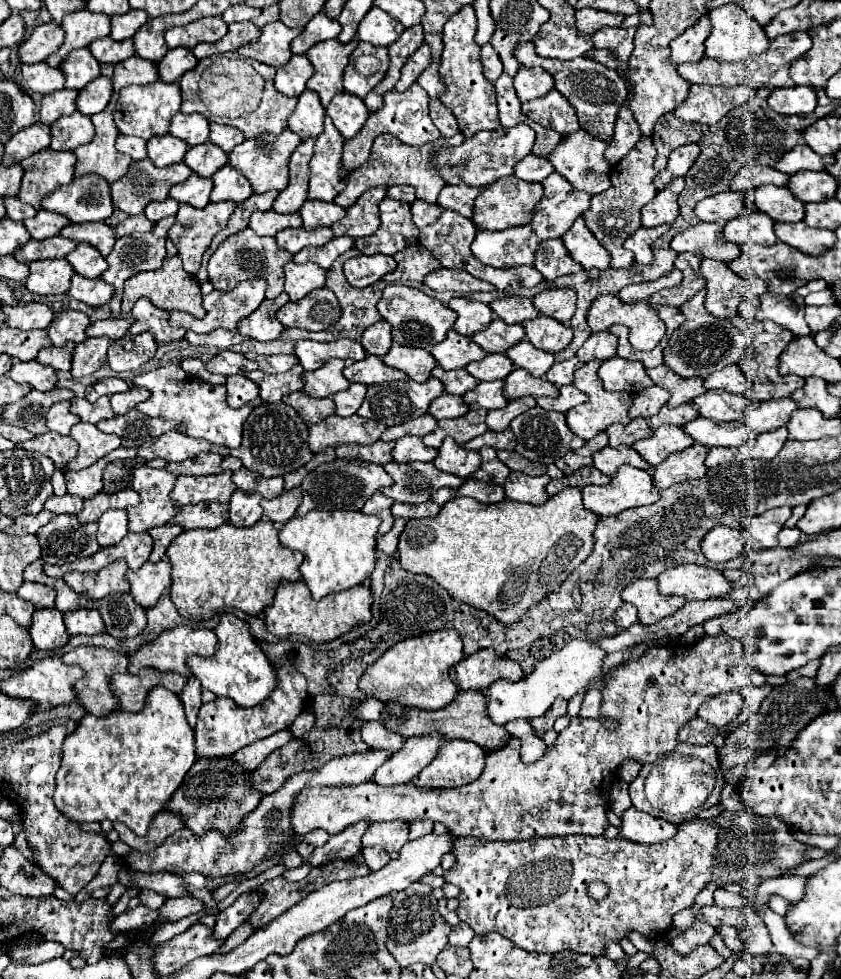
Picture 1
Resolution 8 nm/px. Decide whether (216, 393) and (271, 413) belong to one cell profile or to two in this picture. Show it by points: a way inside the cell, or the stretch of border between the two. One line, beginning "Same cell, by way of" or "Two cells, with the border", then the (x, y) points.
Two cells, with the border (228, 450), (238, 448), (242, 441), (243, 425), (246, 421), (246, 418), (248, 418), (248, 416), (258, 406), (264, 405), (265, 403)

